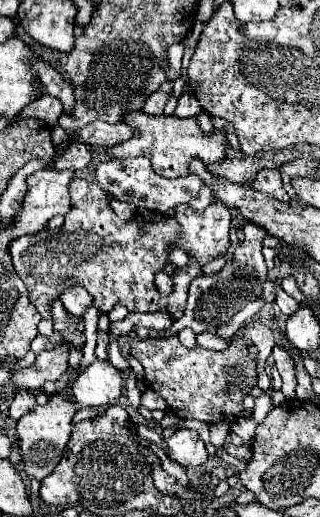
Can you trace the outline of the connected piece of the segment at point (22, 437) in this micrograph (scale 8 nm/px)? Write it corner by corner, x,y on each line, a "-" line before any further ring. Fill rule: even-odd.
59,393
59,395
53,395
47,405
43,405
43,407
39,405
37,409
33,409
33,413
27,413
25,417
21,417
17,421
19,453
21,453
21,461
23,461
23,471
31,479
41,481
47,475
51,475
55,471
55,467
59,465
65,445
71,439
75,411
77,411
77,407
73,405
73,401
69,401
67,395

